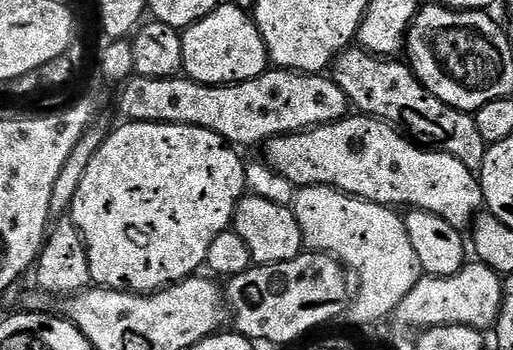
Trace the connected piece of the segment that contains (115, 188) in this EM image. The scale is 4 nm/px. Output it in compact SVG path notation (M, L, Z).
M135 122L121 123L121 128L113 127L109 131L106 142L90 158L90 166L86 166L86 174L82 174L82 183L78 186L78 194L74 194L74 202L70 209L70 219L76 223L82 238L88 247L90 258L90 274L92 284L101 288L113 288L116 292L139 292L147 294L159 292L169 284L177 284L180 280L187 280L195 276L206 265L206 254L210 254L210 245L218 234L229 231L232 227L232 215L238 206L240 197L245 195L244 164L235 147L205 128L190 126L189 124L138 124Z

